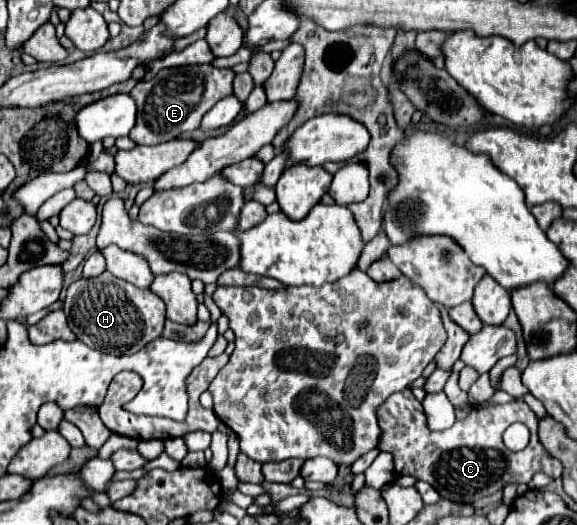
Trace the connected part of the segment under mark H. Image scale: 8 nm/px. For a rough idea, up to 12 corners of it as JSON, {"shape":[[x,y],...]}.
{"shape":[[110,272],[66,290],[80,342],[134,354],[162,336],[164,302]]}

